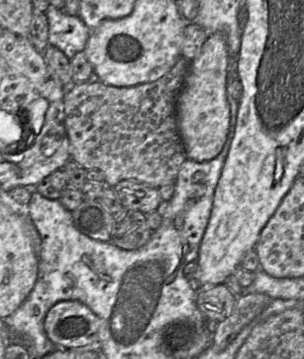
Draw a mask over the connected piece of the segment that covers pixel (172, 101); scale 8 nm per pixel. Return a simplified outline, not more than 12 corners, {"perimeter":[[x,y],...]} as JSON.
{"perimeter":[[191,61],[64,96],[70,155],[107,186],[159,188],[187,159],[176,102]]}

